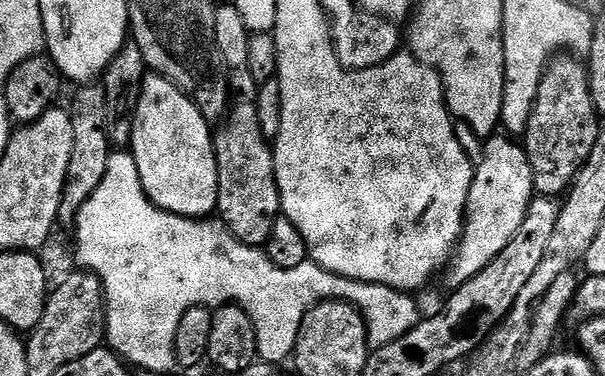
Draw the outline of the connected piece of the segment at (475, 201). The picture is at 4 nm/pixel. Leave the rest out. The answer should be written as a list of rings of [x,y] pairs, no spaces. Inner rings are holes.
[[[508,136],[488,138],[485,154],[476,162],[469,198],[465,204],[465,223],[461,231],[460,242],[452,254],[451,264],[444,274],[450,290],[455,290],[463,283],[475,279],[483,267],[515,239],[523,219],[527,219],[527,207],[535,196],[533,172],[529,157],[520,144],[517,145]]]

